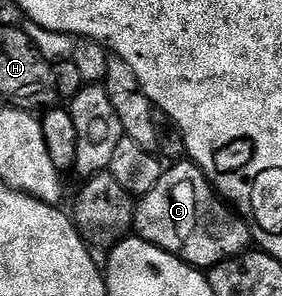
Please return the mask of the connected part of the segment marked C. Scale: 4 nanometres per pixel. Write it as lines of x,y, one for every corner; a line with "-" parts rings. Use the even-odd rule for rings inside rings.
193,162
171,163
160,182
140,197
134,209
133,231
137,239
155,244
199,270
215,268
220,262
240,256
252,244
250,225
215,192

